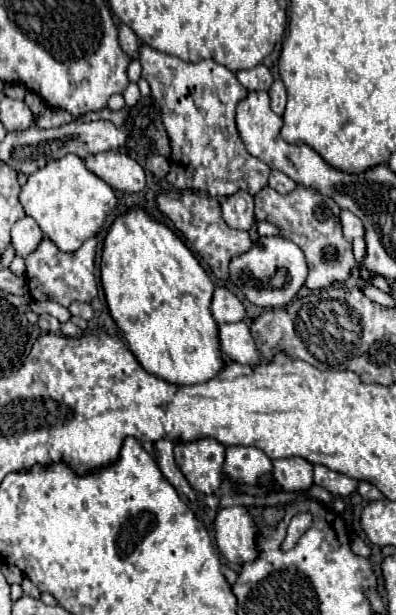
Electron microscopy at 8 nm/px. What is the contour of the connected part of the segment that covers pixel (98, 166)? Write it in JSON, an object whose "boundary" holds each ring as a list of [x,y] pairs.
{"boundary":[[[100,152],[88,156],[84,162],[90,172],[116,190],[140,192],[146,186],[144,168],[126,152]]]}

